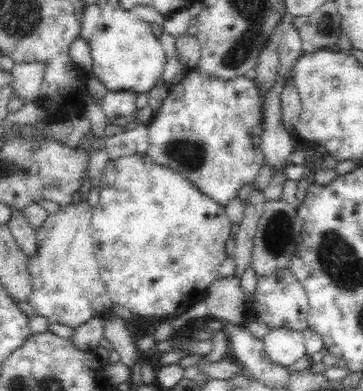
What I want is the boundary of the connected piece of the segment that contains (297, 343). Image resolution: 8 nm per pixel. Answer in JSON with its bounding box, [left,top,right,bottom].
[263,328,306,367]

